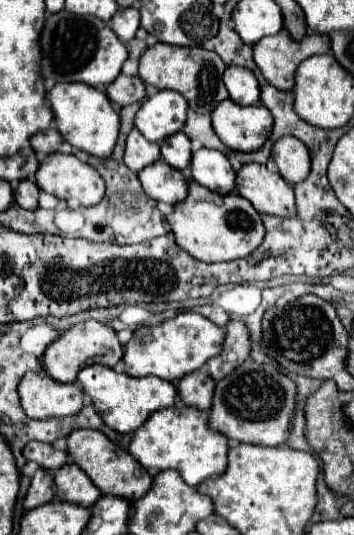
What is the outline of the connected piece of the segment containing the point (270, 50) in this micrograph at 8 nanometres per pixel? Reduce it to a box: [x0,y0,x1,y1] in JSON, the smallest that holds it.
[253,29,329,91]

